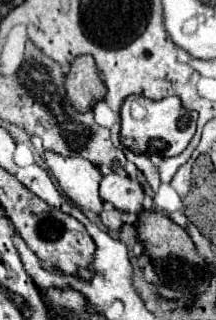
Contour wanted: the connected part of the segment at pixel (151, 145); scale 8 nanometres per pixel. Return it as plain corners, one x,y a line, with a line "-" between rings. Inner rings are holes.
129,95
121,107
121,143
137,153
173,157
179,155
195,135
197,111
183,107
179,97
165,97
161,101
149,101
141,95

